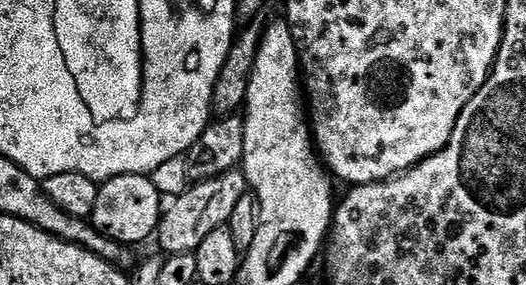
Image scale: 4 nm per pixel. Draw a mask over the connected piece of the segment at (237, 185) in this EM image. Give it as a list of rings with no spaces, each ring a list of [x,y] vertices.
[[[238,169],[189,186],[187,191],[177,196],[171,202],[173,204],[171,206],[169,204],[162,214],[156,232],[156,240],[158,239],[161,249],[169,256],[193,254],[208,233],[225,226],[230,221],[232,212],[236,209],[236,203],[240,196],[247,194],[247,191],[246,176]]]

